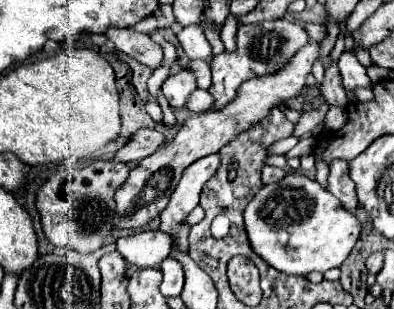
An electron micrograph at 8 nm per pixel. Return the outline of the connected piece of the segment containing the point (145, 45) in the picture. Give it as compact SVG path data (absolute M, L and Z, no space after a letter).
M110 27L106 31L106 37L114 43L114 47L136 61L156 69L162 63L162 47L148 35L148 33L138 33L132 27L128 29L118 29Z

